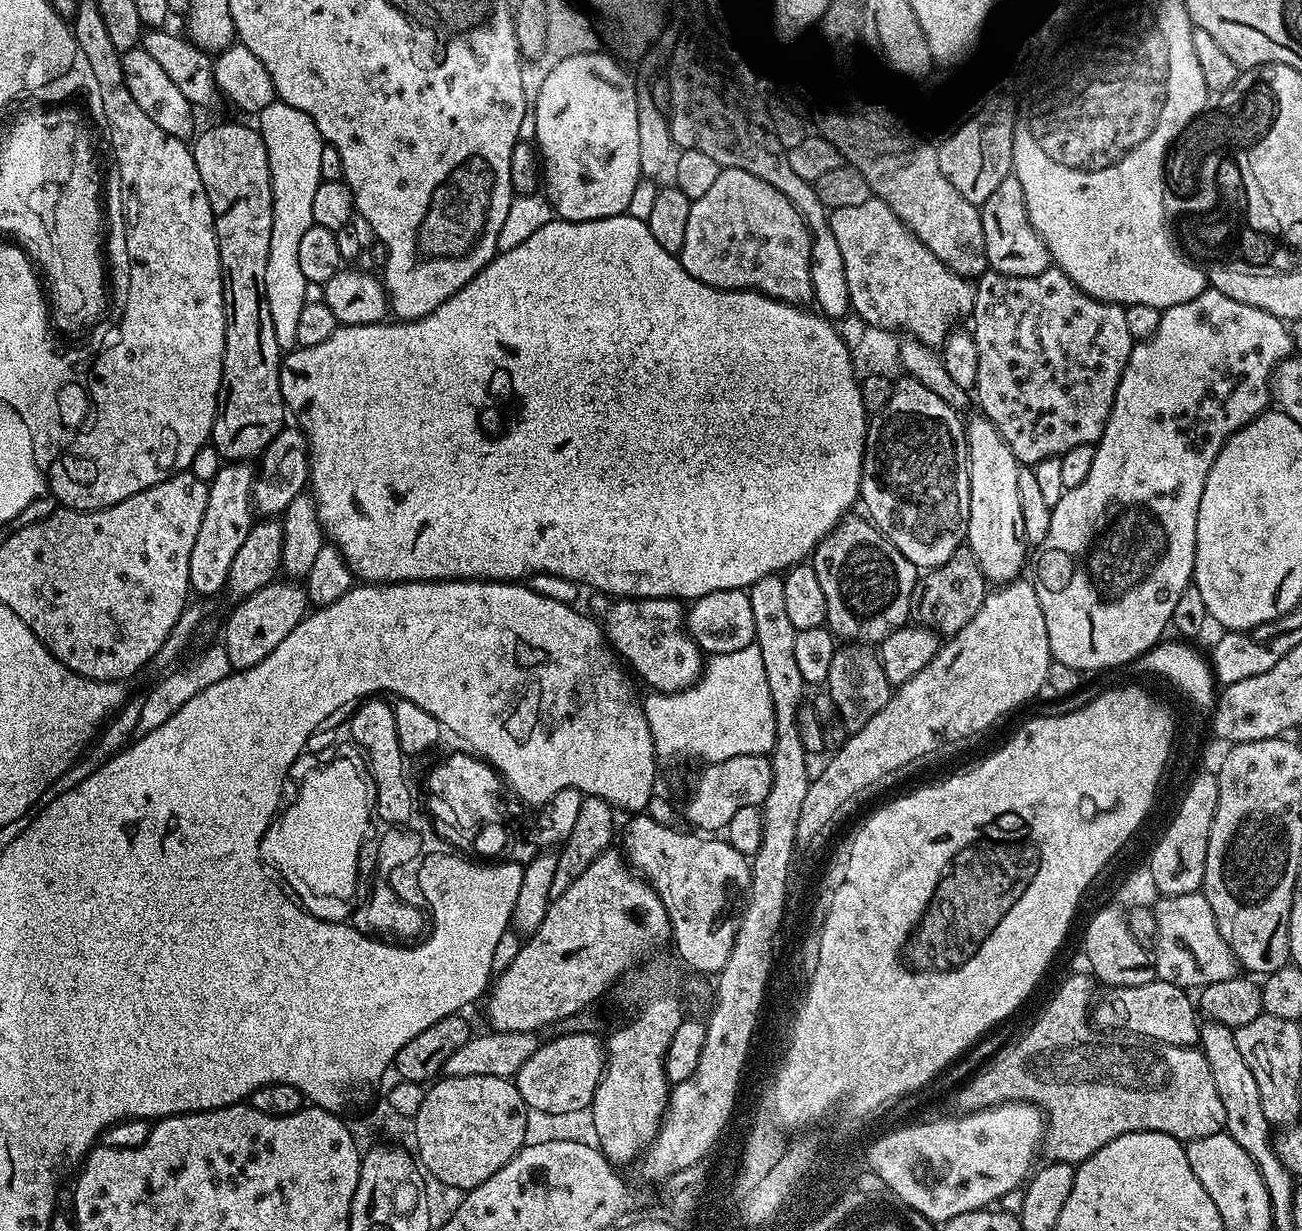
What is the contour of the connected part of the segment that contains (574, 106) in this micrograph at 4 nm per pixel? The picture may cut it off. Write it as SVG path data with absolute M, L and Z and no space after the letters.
M597 50L587 52L582 55L575 55L574 58L566 58L548 70L546 78L535 89L536 109L530 112L530 132L536 135L534 147L538 153L538 164L542 169L542 192L552 211L559 219L569 220L577 224L578 222L590 222L591 220L601 220L611 216L623 216L630 206L630 198L634 198L634 190L642 183L640 167L638 166L638 133L637 133L637 107L635 105L636 89L632 84L628 85L628 80L624 77L624 72L615 64L617 61L611 55L603 56L603 51Z

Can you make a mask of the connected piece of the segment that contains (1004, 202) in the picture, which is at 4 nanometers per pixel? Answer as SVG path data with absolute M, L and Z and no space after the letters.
M1015 175L1008 176L998 185L998 190L986 198L986 202L979 205L980 217L982 218L982 235L986 238L986 258L991 271L1003 276L1013 276L1014 278L1034 278L1042 274L1053 263L1051 254L1044 244L1043 238L1036 232L1035 226L1027 214L1027 202L1023 196L1022 183Z

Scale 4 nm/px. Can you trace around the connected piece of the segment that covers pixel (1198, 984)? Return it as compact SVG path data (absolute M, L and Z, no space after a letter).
M1203 891L1165 896L1157 901L1154 904L1157 918L1157 938L1154 947L1157 980L1165 980L1185 990L1199 990L1207 984L1226 982L1238 975L1236 956L1222 938L1218 922L1214 922L1214 910L1210 910L1210 902L1206 902Z

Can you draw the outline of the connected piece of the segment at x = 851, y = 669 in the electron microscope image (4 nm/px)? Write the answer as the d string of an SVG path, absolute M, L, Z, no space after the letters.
M845 643L837 647L834 662L830 662L830 674L826 691L834 698L837 714L845 728L855 730L864 728L882 706L892 697L894 685L886 678L880 665L879 655L871 647L863 644Z

